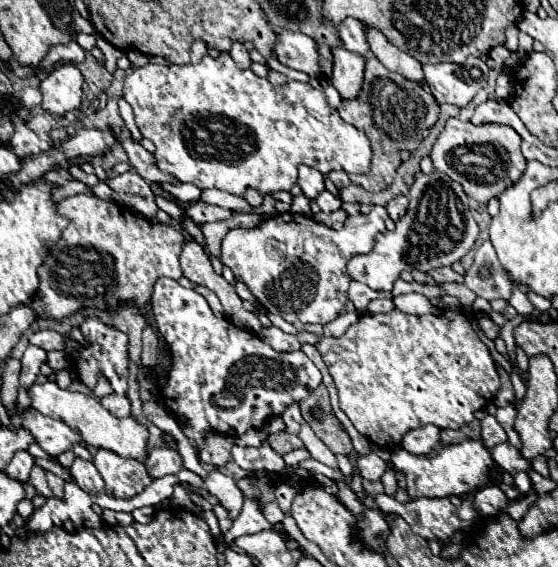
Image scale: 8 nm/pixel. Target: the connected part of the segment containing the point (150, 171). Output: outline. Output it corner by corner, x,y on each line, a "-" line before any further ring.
124,128
120,132
120,144
124,146
128,158
130,158
130,164
134,166
134,170
144,176
148,182
170,182
170,184
180,184
172,174
166,174
164,170
158,170
158,166
154,166
154,154
146,152
140,144
136,144
132,138
130,138
130,132

